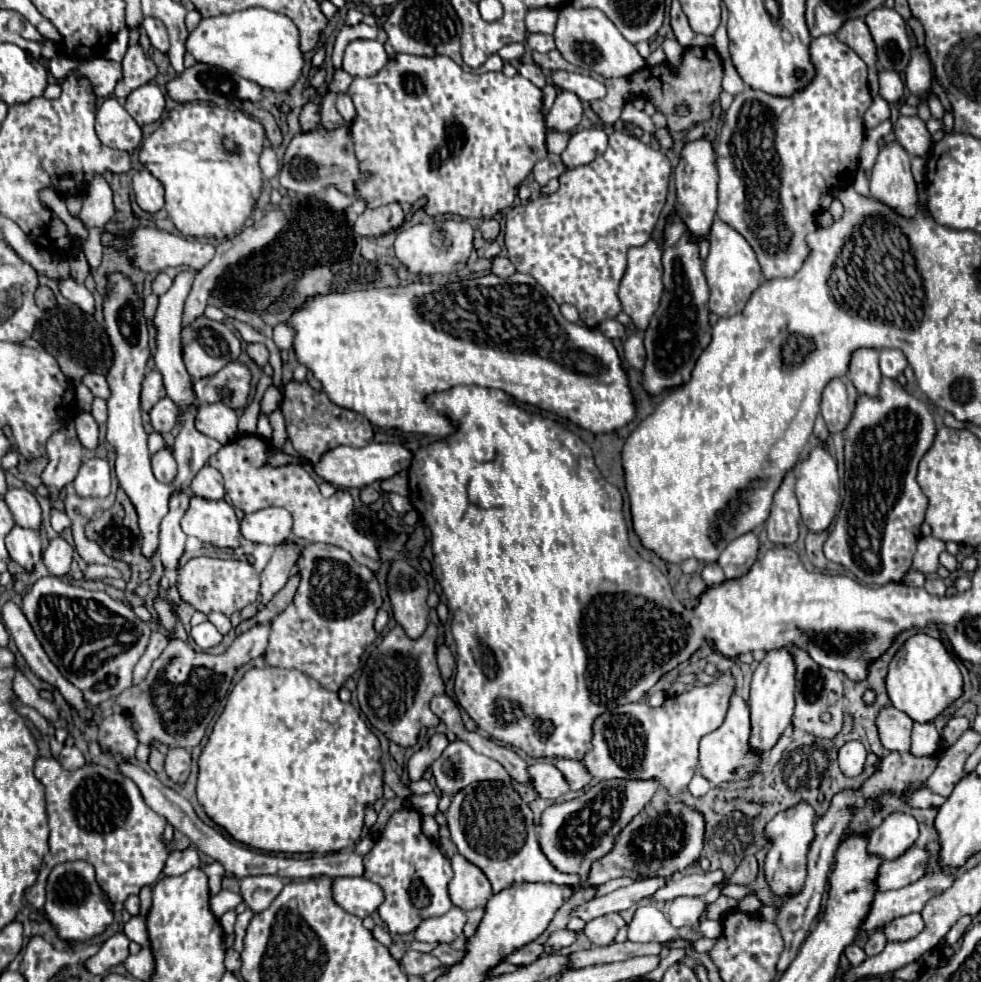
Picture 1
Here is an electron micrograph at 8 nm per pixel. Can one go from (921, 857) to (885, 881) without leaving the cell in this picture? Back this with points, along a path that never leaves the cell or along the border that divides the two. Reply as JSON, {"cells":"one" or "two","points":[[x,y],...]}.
{"cells":"one","points":[[907,866]]}

